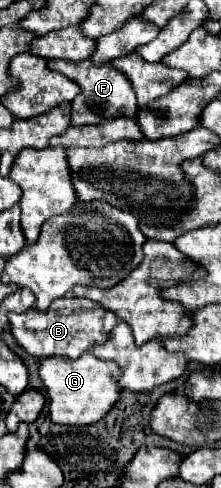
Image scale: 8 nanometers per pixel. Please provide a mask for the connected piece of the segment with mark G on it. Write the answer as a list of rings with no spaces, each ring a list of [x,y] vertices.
[[[84,352],[76,360],[48,358],[40,364],[40,378],[50,396],[50,418],[56,424],[66,426],[88,426],[104,418],[118,402],[122,388],[118,386],[120,368],[112,362],[96,358],[92,352]]]

